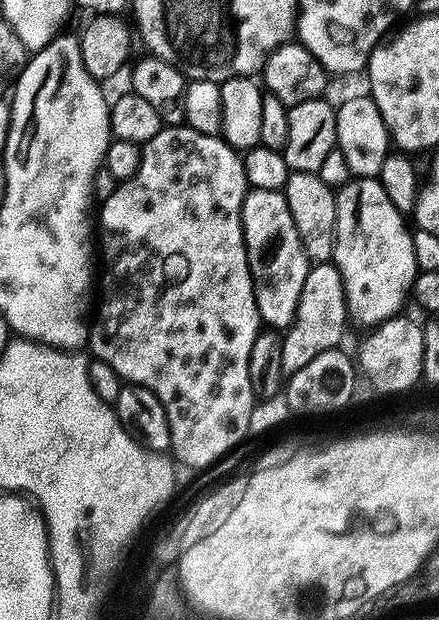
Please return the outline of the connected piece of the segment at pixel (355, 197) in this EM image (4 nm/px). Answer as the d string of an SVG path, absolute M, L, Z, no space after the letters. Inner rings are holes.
M352 178L350 183L338 188L335 204L337 205L337 221L335 222L335 253L333 266L339 271L343 280L343 298L347 300L347 313L367 329L375 329L394 319L400 314L403 302L412 294L417 268L413 257L412 232L403 224L404 212L399 211L389 201L385 189L378 178Z

